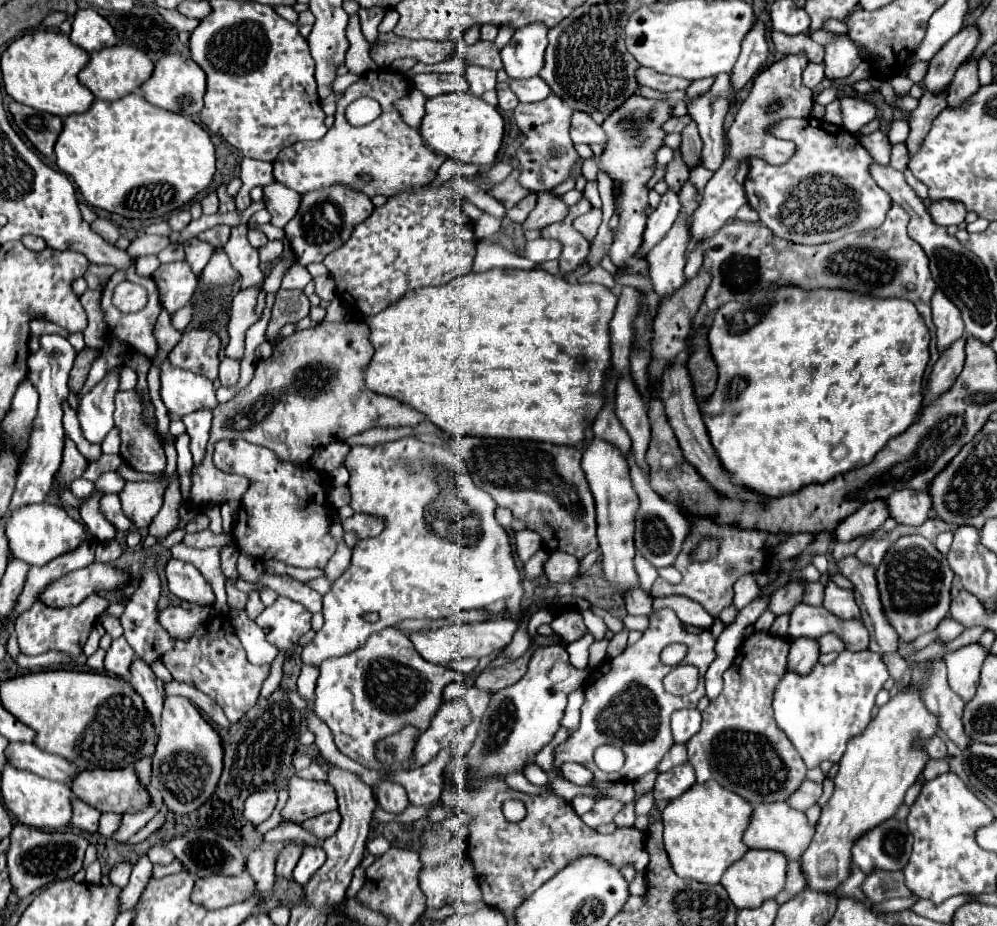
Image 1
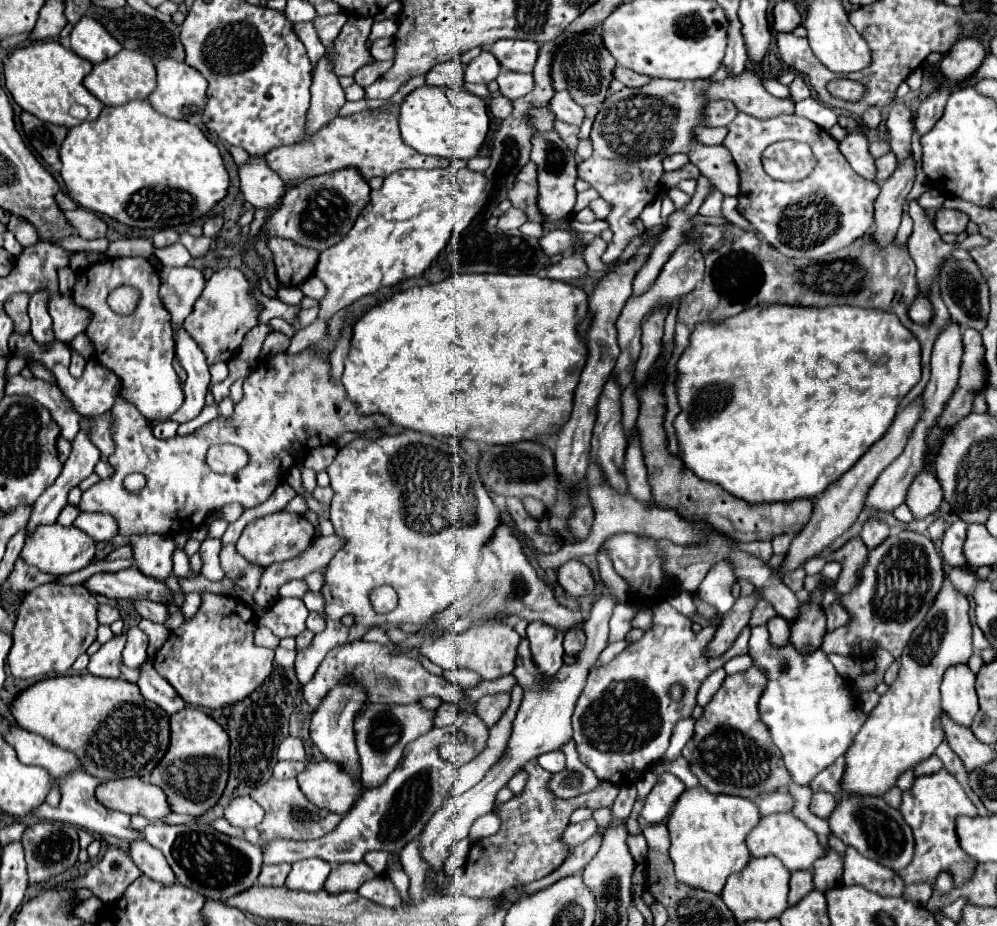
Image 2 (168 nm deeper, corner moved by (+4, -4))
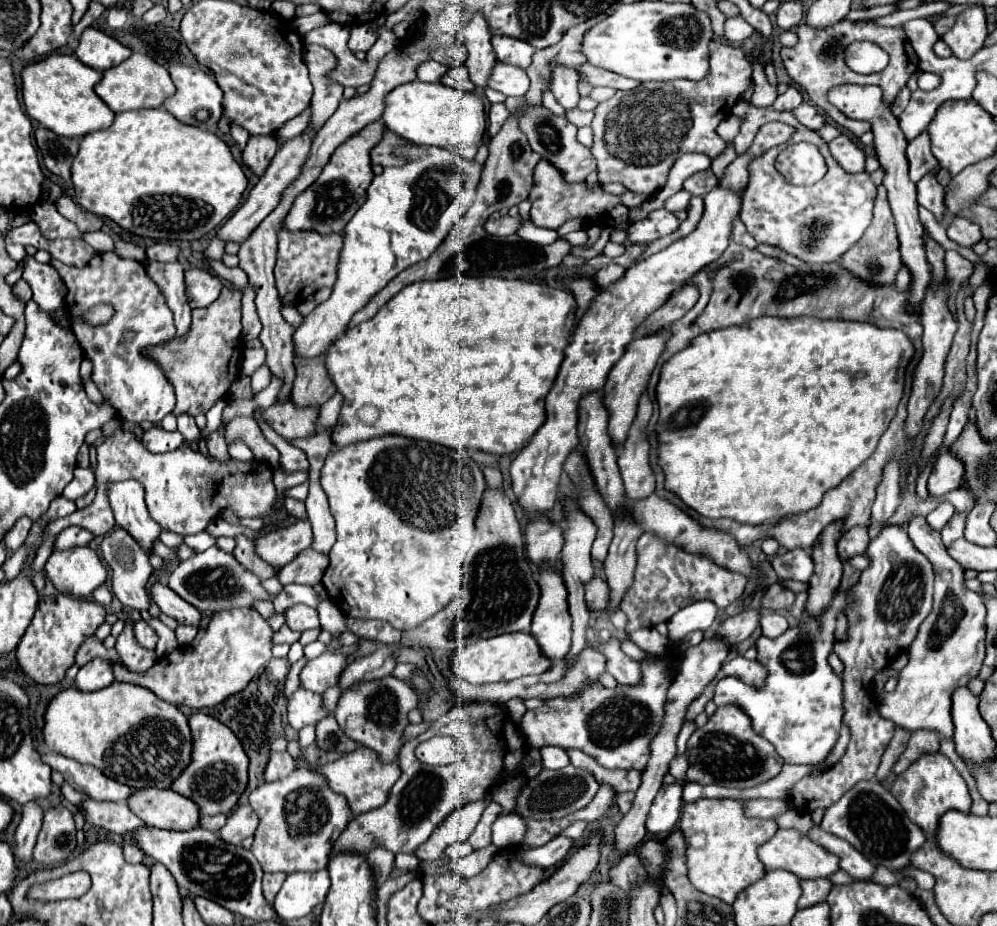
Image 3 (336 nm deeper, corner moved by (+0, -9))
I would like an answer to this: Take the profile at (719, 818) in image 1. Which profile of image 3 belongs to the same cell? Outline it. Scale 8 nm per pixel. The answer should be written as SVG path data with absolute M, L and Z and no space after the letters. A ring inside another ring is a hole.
M698 799L694 803L686 803L680 817L680 831L686 841L690 883L706 895L734 903L742 889L762 879L764 865L760 863L756 849L766 843L776 829L776 821L746 817L744 803L738 799Z

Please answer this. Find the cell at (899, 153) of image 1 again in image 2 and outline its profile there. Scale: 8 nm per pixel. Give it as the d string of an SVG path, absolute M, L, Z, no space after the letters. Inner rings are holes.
M888 152L888 154L880 156L876 160L876 180L878 180L878 184L882 184L886 178L890 178L894 170L896 170L896 156L894 156L894 152Z

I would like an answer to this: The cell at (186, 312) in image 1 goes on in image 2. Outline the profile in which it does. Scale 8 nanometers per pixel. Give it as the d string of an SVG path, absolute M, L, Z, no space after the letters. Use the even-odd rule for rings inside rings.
M220 268L206 282L206 288L202 296L196 300L194 312L186 318L184 328L202 348L208 364L212 366L216 362L226 362L226 352L228 360L236 356L236 350L244 334L258 324L256 316L258 316L258 306L250 298L250 282L246 280L246 276L236 268Z

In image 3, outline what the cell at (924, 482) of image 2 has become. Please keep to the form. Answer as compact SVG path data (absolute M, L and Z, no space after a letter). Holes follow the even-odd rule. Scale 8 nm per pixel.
M950 453L938 455L934 469L928 479L928 493L930 497L942 497L962 485L962 461L950 457Z

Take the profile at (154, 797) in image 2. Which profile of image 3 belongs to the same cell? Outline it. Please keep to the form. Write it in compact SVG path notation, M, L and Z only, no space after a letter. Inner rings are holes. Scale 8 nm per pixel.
M146 787L132 793L126 803L130 811L138 815L146 825L160 829L194 829L200 817L198 807L190 799L174 793L172 789Z

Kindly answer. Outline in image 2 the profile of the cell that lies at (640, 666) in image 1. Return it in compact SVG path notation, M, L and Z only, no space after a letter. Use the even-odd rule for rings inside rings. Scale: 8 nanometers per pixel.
M668 602L654 608L654 626L644 632L638 642L628 644L624 652L604 666L592 666L586 688L574 708L572 728L580 760L594 770L600 780L612 784L632 784L670 744L672 730L678 720L690 718L696 706L696 692L706 676L722 668L730 658L748 652L750 628L746 626L734 646L718 656L704 658L704 646L714 638L716 626L708 624L700 632L692 632L692 620L674 610ZM680 682L684 694L680 700L670 698L670 688Z

